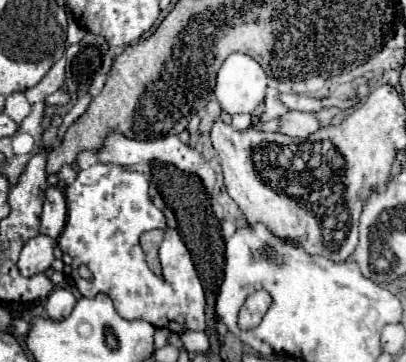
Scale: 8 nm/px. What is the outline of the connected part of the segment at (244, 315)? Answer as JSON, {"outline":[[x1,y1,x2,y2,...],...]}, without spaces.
{"outline":[[266,290,248,296,244,306,240,308,240,316,238,316,240,328,254,328,256,324,260,324,260,320,264,318,270,306,272,306,272,296]]}

